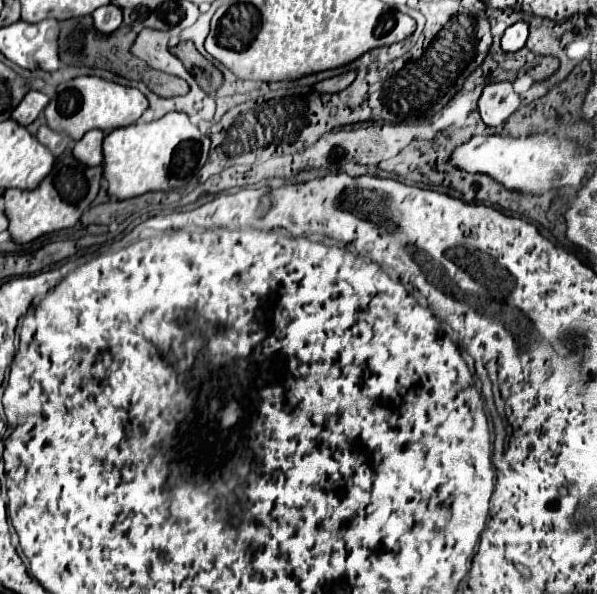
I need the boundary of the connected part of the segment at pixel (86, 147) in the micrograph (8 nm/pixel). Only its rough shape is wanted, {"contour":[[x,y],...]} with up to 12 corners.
{"contour":[[101,130],[75,142],[73,154],[87,166],[103,164]]}

